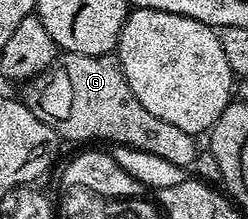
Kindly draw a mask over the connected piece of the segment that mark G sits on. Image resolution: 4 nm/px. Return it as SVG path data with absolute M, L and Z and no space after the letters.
M57 53L51 66L31 79L23 90L24 105L63 141L65 138L68 142L92 144L95 138L101 138L104 142L133 146L144 154L153 154L160 162L186 168L193 165L197 156L197 139L193 135L174 128L174 124L166 124L166 120L158 120L158 116L150 116L150 112L138 104L138 96L134 96L115 57Z

